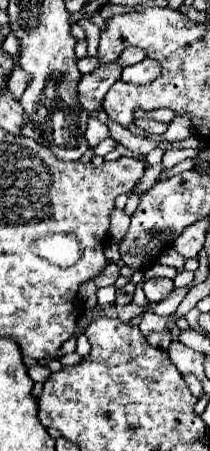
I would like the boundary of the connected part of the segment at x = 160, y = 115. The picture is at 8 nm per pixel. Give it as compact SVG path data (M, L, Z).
M159 108L149 112L145 112L143 110L137 110L135 112L135 119L137 118L153 118L159 122L163 122L165 124L169 124L171 120L174 118L175 112L169 108Z

